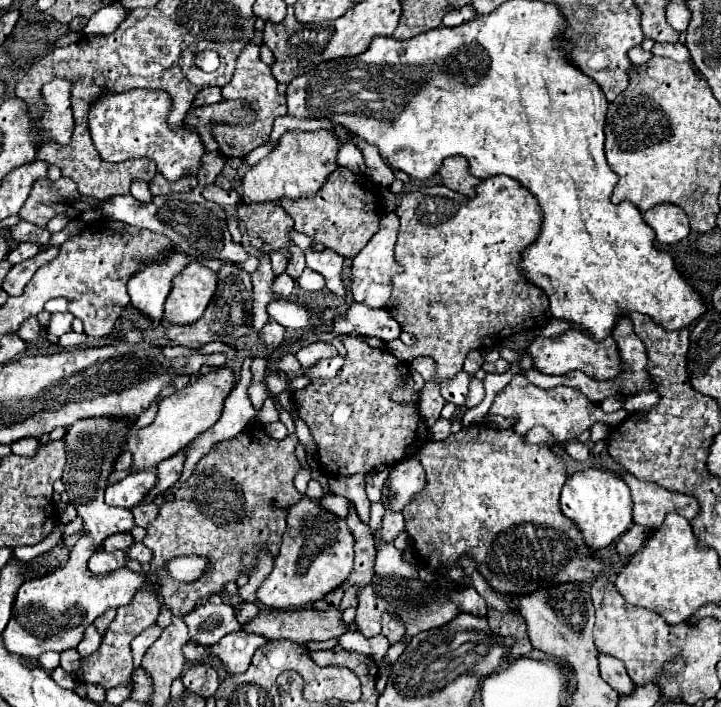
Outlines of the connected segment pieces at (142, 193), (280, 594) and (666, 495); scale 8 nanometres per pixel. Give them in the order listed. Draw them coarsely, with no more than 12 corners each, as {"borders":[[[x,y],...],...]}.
{"borders":[[[135,180],[131,194],[143,204],[153,202],[145,182]],[[303,496],[257,600],[289,610],[353,572],[345,518]],[[623,476],[635,502],[633,520],[649,530],[667,512],[693,520],[695,496]]]}

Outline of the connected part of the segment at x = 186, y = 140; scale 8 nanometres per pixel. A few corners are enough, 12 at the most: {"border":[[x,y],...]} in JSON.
{"border":[[163,90],[101,92],[91,140],[107,162],[151,158],[197,178],[205,146],[171,128]]}

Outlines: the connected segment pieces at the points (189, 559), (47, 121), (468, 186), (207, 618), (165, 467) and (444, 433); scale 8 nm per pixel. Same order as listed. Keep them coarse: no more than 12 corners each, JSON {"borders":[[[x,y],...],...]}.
{"borders":[[[201,556],[175,558],[167,570],[175,580],[197,580],[205,568]],[[69,84],[43,86],[47,112],[35,126],[55,142],[73,134]],[[463,156],[441,166],[443,184],[473,198],[483,182],[469,172]],[[201,604],[185,616],[191,640],[213,646],[241,628],[231,604]],[[185,450],[157,468],[161,484],[145,498],[153,502],[157,494],[179,480],[185,464]],[[439,418],[431,428],[431,440],[445,440],[451,422]]]}

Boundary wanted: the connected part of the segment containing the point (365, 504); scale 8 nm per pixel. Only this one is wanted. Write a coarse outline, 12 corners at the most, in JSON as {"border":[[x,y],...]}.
{"border":[[333,476],[333,494],[349,498],[363,522],[371,502],[365,494],[365,476]]}

